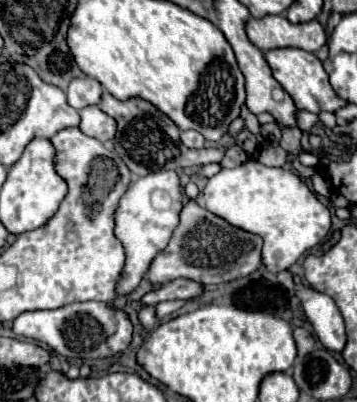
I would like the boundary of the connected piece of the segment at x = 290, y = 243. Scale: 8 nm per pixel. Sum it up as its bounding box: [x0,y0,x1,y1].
[203,159,331,273]

